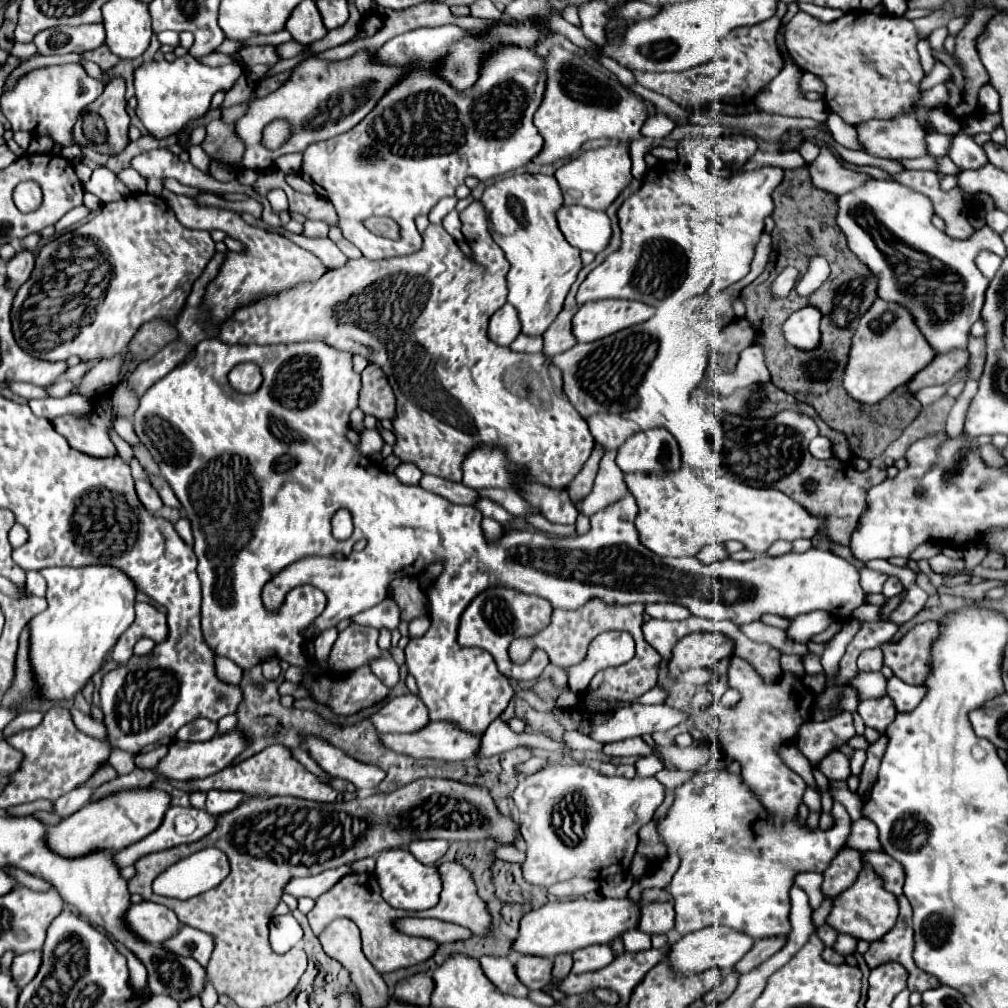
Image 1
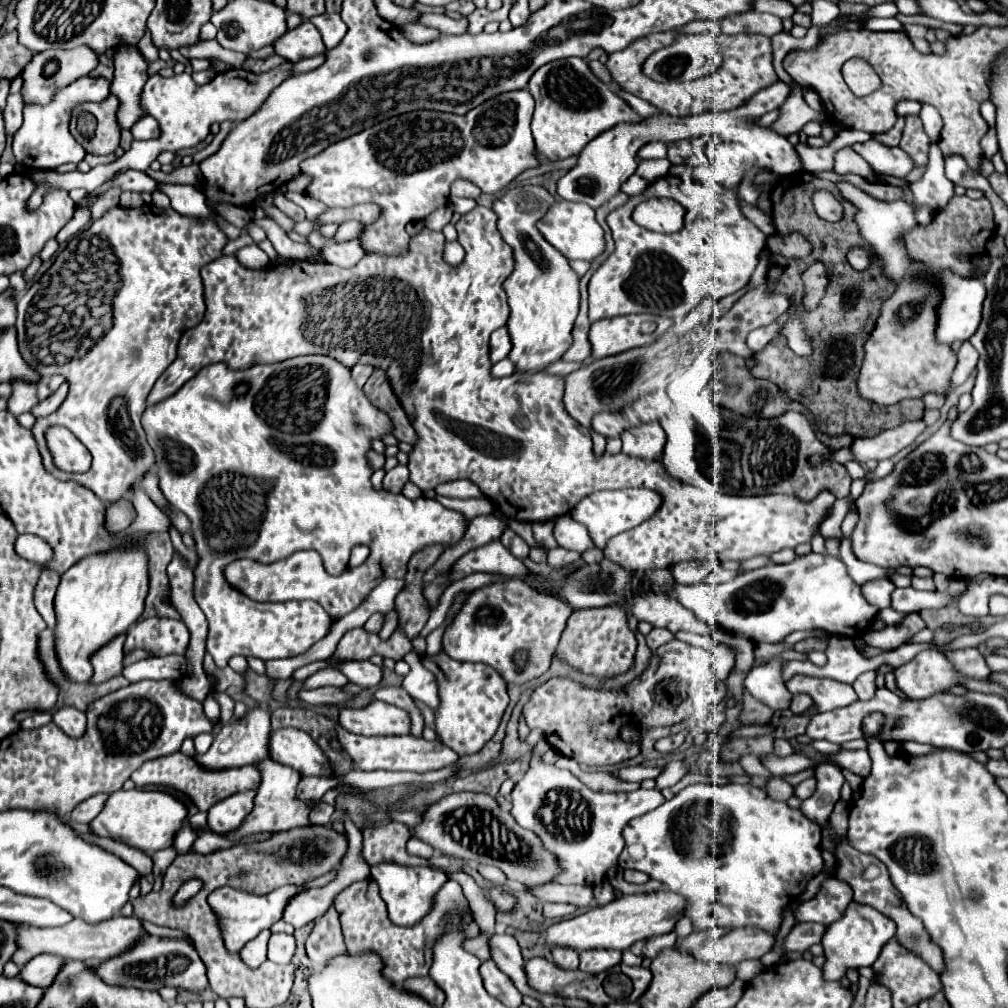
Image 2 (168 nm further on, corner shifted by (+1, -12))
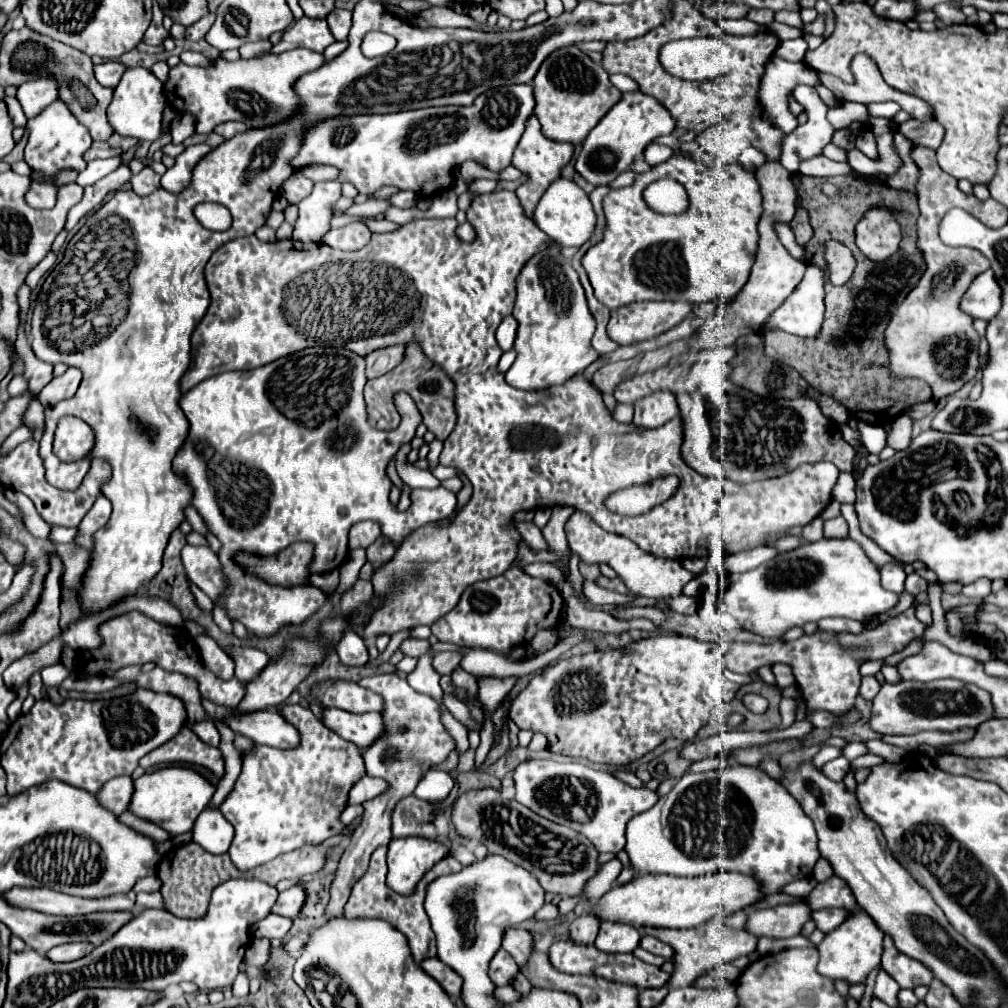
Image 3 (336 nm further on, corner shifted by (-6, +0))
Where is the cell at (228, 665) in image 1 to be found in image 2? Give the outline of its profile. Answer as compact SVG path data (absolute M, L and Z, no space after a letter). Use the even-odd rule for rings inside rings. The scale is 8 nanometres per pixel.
M211 694L203 702L203 712L205 712L205 716L209 716L209 722L213 722L213 726L219 724L219 704L215 702L215 698Z

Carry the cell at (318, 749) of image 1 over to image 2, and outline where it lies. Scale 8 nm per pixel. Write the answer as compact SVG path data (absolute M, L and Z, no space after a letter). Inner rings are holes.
M277 728L269 736L269 758L291 766L301 776L333 776L325 764L327 754L315 744L315 740L297 728Z

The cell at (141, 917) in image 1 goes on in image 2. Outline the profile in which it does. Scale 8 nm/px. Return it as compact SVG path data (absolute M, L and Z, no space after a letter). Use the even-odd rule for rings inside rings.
M115 916L109 920L103 920L99 924L87 924L81 918L75 918L73 922L59 926L59 928L17 928L17 952L13 954L13 962L17 966L25 966L31 958L37 954L57 954L65 960L83 960L85 964L99 964L111 956L117 956L119 952L125 952L129 946L133 946L143 934L141 920L137 916Z

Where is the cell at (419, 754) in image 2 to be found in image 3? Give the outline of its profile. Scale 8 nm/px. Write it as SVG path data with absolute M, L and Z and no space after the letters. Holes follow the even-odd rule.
M328 708L324 710L324 724L334 730L338 736L342 736L348 742L358 744L358 748L370 748L384 728L384 720L380 714L350 714L340 708Z

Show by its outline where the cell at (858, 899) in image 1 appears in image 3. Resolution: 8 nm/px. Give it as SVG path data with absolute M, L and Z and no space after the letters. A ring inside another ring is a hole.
M854 910L852 914L848 914L848 920L840 924L840 928L828 932L826 938L818 944L818 952L820 952L818 972L832 980L846 980L850 984L864 982L870 970L880 966L882 952L884 952L882 942L884 942L884 932L880 932L876 924L872 924L872 918L864 916L864 912L860 910Z

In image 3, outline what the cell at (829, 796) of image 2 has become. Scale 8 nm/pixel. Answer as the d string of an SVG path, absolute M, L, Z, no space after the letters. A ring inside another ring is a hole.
M840 756L840 758L836 758L836 760L828 762L828 764L824 764L822 774L828 776L830 780L834 780L834 782L842 782L848 770L850 770L850 762L848 762L844 756Z

